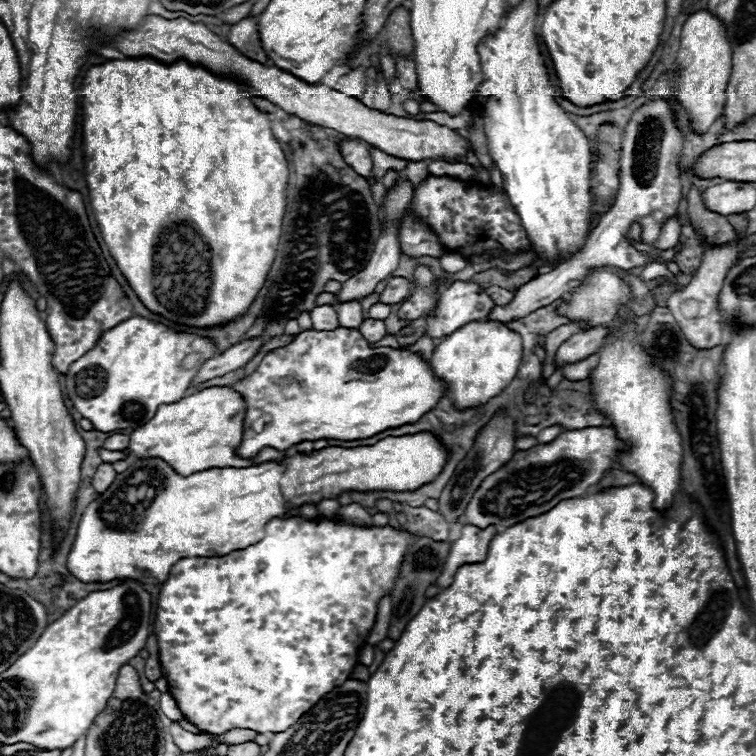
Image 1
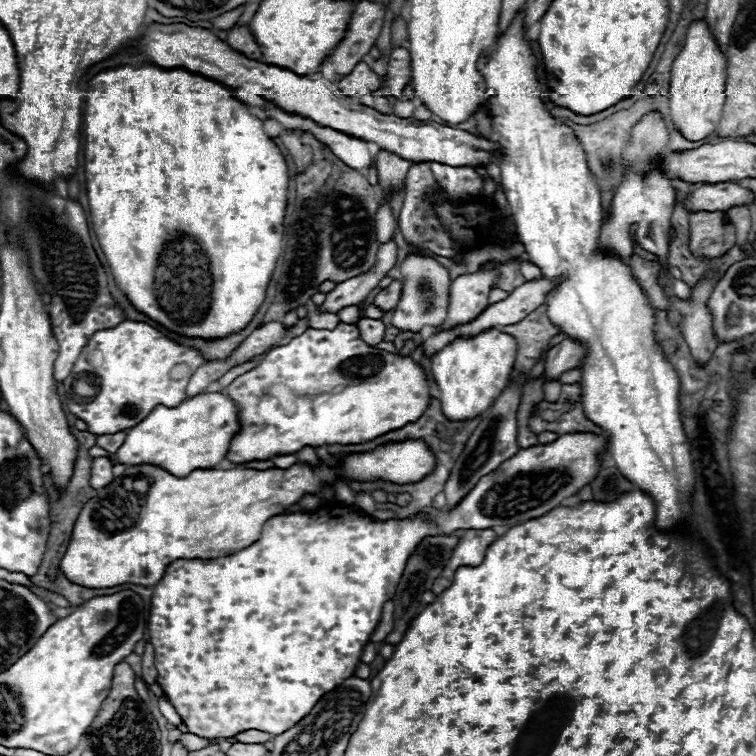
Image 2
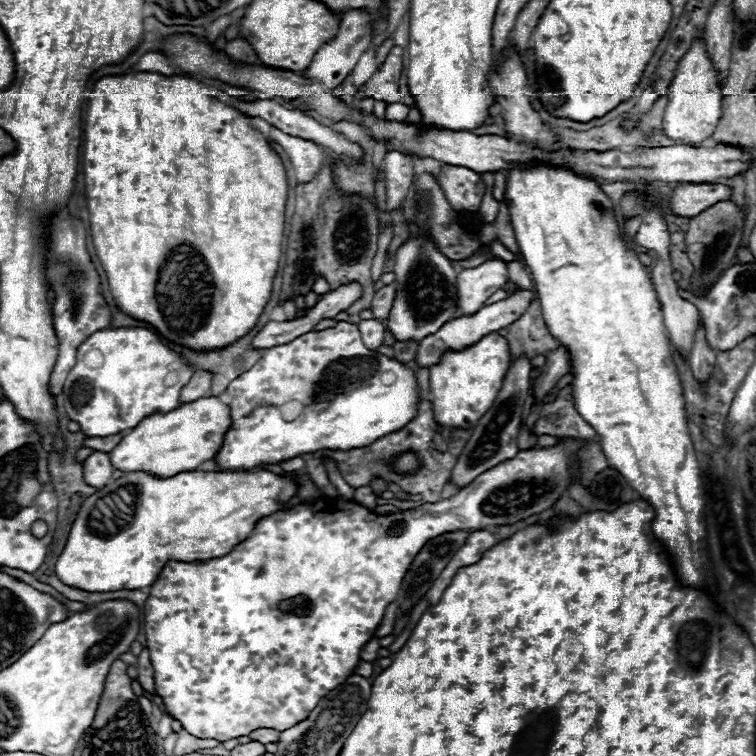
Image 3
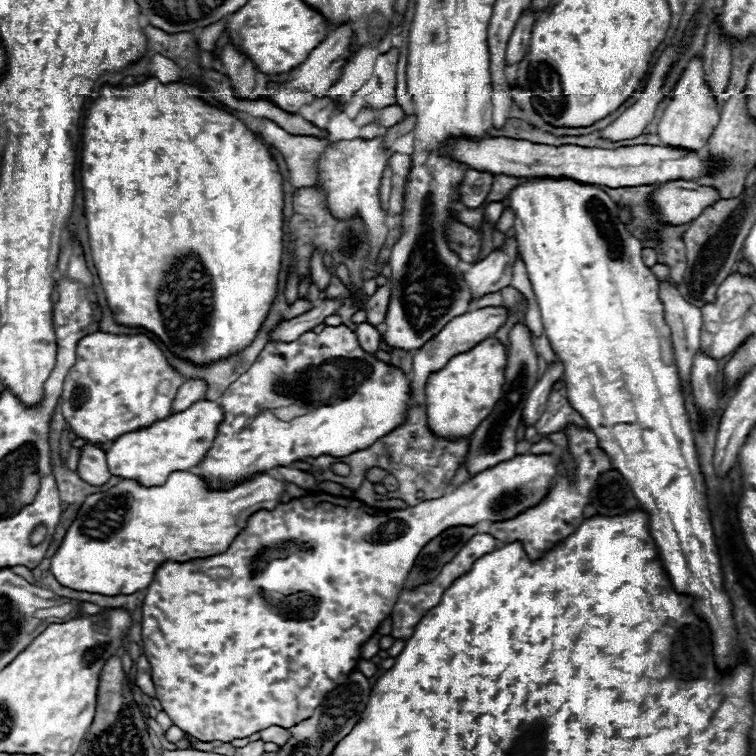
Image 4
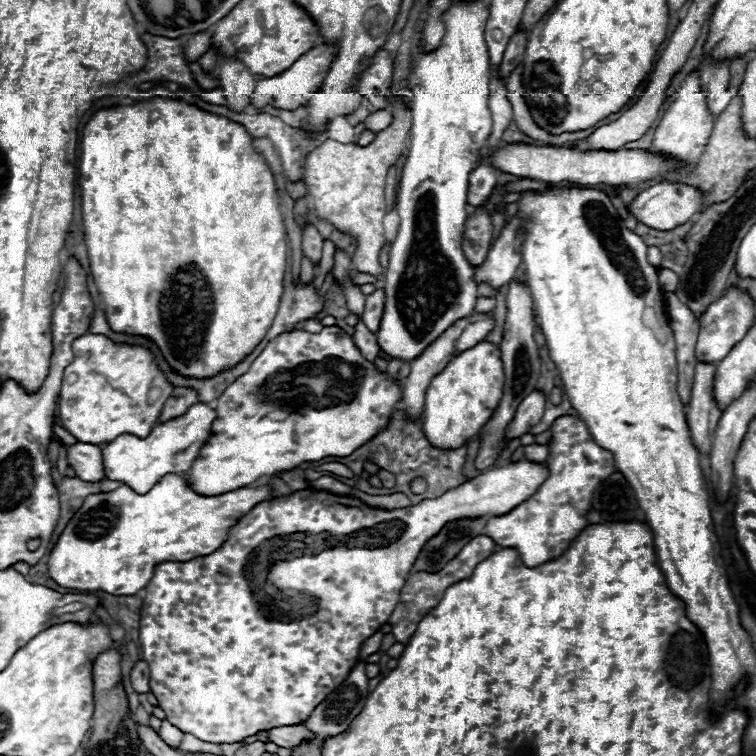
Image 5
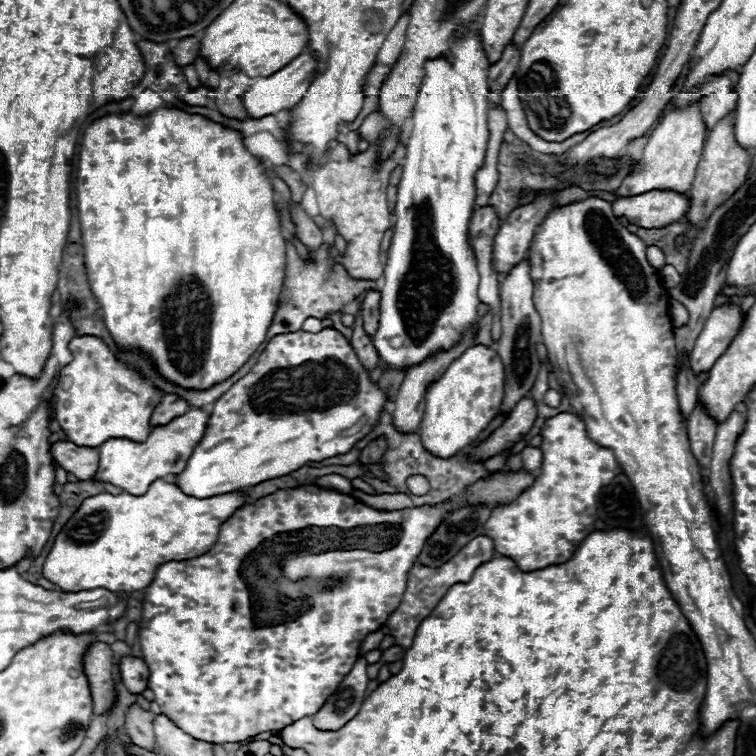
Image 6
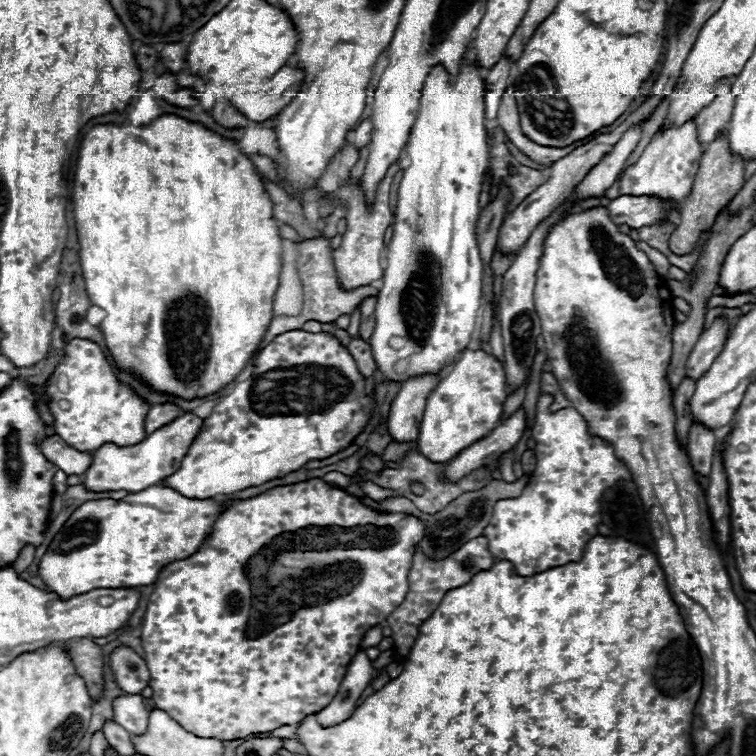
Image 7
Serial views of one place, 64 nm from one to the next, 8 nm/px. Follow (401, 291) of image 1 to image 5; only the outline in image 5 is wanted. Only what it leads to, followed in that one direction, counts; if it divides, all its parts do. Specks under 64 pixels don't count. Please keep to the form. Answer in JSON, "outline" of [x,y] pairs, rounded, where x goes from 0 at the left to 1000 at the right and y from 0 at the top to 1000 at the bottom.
{"outline":[[[503,381],[503,384],[484,392],[484,405],[481,405],[479,423],[481,423],[481,429],[489,439],[500,439],[505,413],[508,413],[508,384]]]}

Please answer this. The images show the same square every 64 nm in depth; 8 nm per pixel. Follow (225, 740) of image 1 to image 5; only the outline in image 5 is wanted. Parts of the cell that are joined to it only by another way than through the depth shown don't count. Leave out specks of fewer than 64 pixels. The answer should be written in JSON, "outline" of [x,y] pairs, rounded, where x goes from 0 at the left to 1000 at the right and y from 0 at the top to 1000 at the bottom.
{"outline":[[[392,958],[392,960],[373,960],[373,963],[360,963],[354,966],[354,976],[357,981],[376,987],[376,989],[386,989],[394,987],[402,979],[413,979],[418,976],[402,958]]]}

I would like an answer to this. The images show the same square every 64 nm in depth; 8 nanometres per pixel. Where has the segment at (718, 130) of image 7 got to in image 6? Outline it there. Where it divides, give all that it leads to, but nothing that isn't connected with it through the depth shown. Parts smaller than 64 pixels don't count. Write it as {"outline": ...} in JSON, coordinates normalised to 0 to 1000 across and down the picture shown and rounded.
{"outline":[[[963,98],[939,103],[939,108],[929,116],[929,138],[926,138],[934,175],[939,175],[958,153],[963,153],[971,146],[974,132],[976,127],[968,116]]]}

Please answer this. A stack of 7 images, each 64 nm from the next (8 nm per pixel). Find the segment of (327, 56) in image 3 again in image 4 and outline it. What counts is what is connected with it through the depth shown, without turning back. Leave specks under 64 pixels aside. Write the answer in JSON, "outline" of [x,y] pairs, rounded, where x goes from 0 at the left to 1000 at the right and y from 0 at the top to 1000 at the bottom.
{"outline":[[[450,34],[444,40],[439,40],[429,56],[423,56],[410,71],[407,77],[386,90],[378,101],[376,108],[368,108],[368,111],[354,111],[352,114],[352,127],[360,138],[365,138],[368,143],[378,146],[378,148],[394,148],[396,143],[401,139],[410,138],[418,124],[429,124],[434,122],[452,101],[452,87],[460,77],[460,56],[463,56],[463,48],[466,48],[466,40],[463,34]]]}

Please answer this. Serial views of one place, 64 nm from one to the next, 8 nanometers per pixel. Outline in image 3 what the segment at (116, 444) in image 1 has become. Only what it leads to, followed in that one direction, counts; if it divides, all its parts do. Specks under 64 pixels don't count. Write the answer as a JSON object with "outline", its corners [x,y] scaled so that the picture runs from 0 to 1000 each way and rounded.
{"outline":[[[153,574],[153,577],[143,577],[140,582],[138,579],[114,579],[108,587],[114,593],[124,593],[124,595],[132,595],[132,598],[146,598],[159,582],[161,582],[161,574]]]}

